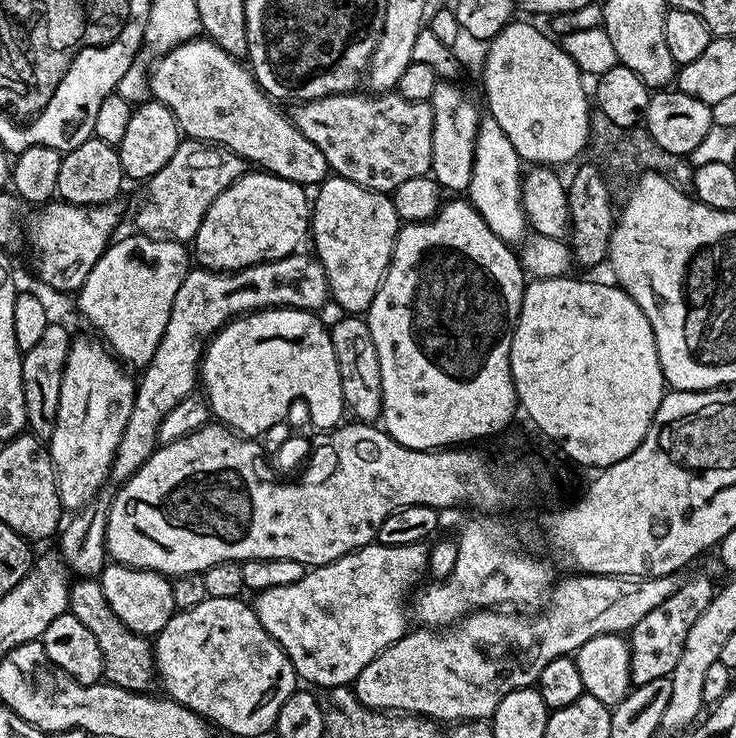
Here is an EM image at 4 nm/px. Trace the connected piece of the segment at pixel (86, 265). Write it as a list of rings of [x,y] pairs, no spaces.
[[[49,202],[37,207],[33,211],[36,213],[27,217],[26,248],[32,251],[36,276],[46,287],[69,294],[80,291],[82,282],[86,282],[86,274],[94,270],[94,262],[102,258],[104,249],[117,235],[116,227],[120,224],[118,205],[116,202],[94,206]]]

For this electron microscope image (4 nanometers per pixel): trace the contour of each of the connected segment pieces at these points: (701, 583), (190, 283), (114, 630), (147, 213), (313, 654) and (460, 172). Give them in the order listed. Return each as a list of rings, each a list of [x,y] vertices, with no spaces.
[[[707,575],[692,576],[685,579],[677,592],[670,594],[662,606],[650,610],[638,626],[630,633],[632,649],[632,683],[633,685],[654,682],[654,678],[671,677],[674,666],[678,666],[678,658],[682,658],[682,650],[686,646],[686,634],[690,634],[690,626],[698,619],[698,614],[710,606],[714,595],[713,581]]]
[[[293,254],[286,258],[267,260],[237,272],[211,272],[208,268],[193,267],[182,278],[182,286],[178,286],[178,295],[174,297],[174,306],[170,306],[170,322],[166,322],[166,330],[162,333],[162,342],[158,342],[158,350],[154,350],[154,358],[142,370],[144,377],[139,377],[134,398],[134,410],[130,410],[130,422],[126,422],[126,430],[122,430],[122,442],[118,442],[116,457],[112,459],[111,479],[123,482],[131,478],[141,466],[152,457],[158,447],[158,430],[162,426],[162,418],[182,402],[191,392],[197,391],[200,375],[200,361],[204,359],[204,349],[209,340],[224,325],[235,320],[237,316],[247,316],[249,312],[259,312],[266,308],[303,308],[320,310],[324,303],[329,303],[330,293],[326,270],[315,255],[300,256]]]
[[[80,578],[69,587],[68,611],[94,638],[98,638],[98,646],[102,650],[104,663],[103,679],[114,686],[122,686],[131,692],[148,692],[151,684],[158,680],[154,644],[149,637],[131,632],[122,621],[116,617],[114,610],[106,602],[106,594],[102,594],[99,579]]]
[[[181,139],[178,150],[174,150],[174,158],[147,181],[145,188],[148,189],[136,208],[135,231],[146,236],[161,236],[165,240],[195,241],[202,218],[206,218],[206,210],[210,210],[214,198],[245,171],[244,157],[229,148],[206,144],[203,140]]]
[[[379,542],[356,548],[334,562],[315,565],[311,570],[305,571],[298,582],[290,582],[290,586],[274,586],[265,592],[255,593],[256,613],[262,626],[266,626],[269,634],[283,646],[297,677],[303,683],[304,680],[308,683],[305,685],[321,688],[320,690],[343,688],[356,681],[358,674],[362,674],[362,670],[366,670],[366,666],[370,666],[370,662],[374,662],[374,658],[378,658],[382,650],[398,642],[398,638],[409,631],[410,597],[421,583],[419,580],[425,579],[429,549],[427,543],[386,546]]]
[[[438,82],[430,101],[434,114],[434,146],[432,147],[432,171],[441,189],[452,191],[452,194],[467,193],[470,178],[474,170],[474,152],[476,135],[480,125],[481,113],[476,112],[476,104],[456,82]]]

